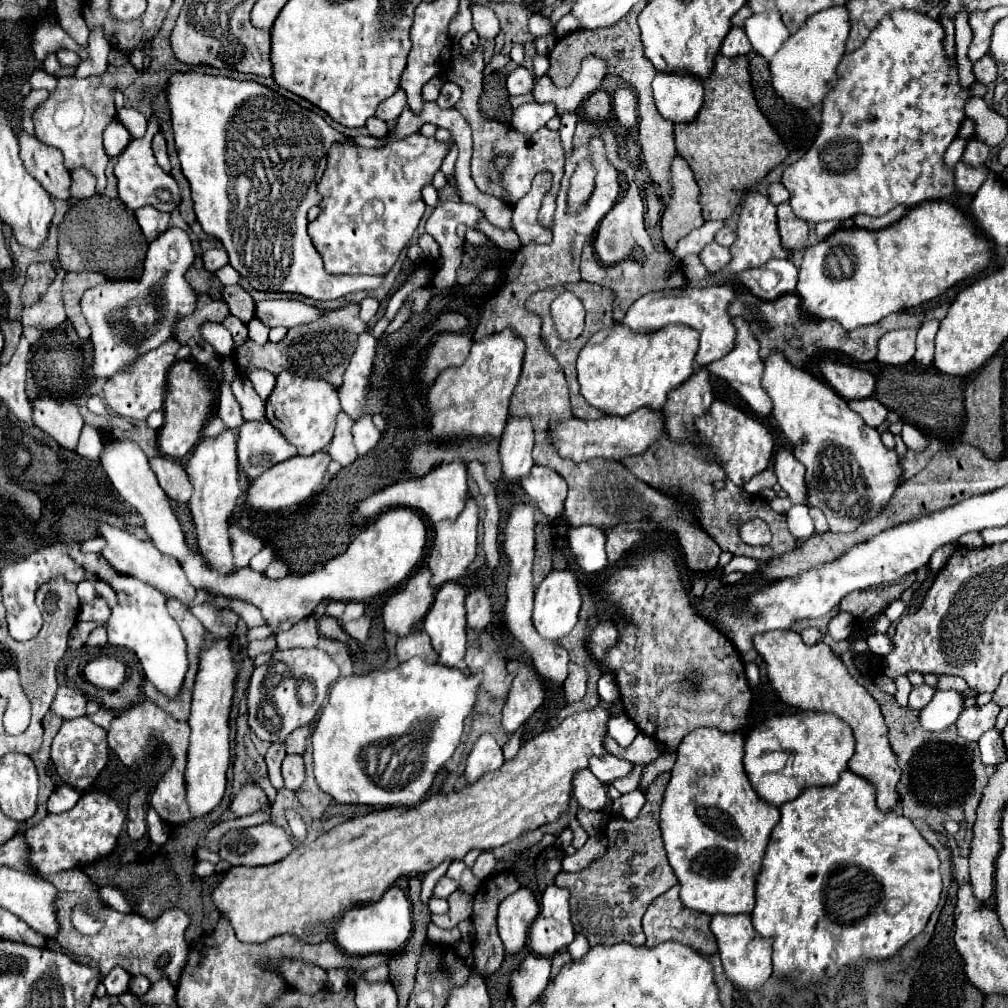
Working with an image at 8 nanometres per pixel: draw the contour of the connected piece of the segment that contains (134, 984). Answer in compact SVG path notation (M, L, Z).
M131 978L129 990L131 990L131 994L135 994L137 998L141 998L141 996L147 994L147 990L149 990L149 980L145 980L145 978Z

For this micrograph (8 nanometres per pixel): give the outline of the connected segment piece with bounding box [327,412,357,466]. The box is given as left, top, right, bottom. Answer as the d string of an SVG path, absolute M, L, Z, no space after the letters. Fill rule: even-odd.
M341 412L339 422L337 422L337 430L335 430L335 438L327 448L331 458L337 460L341 466L349 466L357 458L353 436L351 436L351 426L353 426L353 422L347 420L345 414Z

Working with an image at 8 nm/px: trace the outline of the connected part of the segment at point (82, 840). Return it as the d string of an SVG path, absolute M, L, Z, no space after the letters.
M85 792L79 802L63 814L47 814L43 822L27 830L25 838L31 848L31 866L35 872L59 872L65 868L83 868L93 860L107 856L121 834L125 814L113 798L101 792Z

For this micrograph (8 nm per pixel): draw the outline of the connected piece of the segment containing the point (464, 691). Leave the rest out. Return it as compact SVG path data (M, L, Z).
M423 658L401 662L393 670L377 670L365 676L339 678L311 736L315 778L323 792L343 804L367 806L415 806L431 790L435 774L445 766L459 746L463 720L473 712L483 676L463 674L441 662L427 664Z

